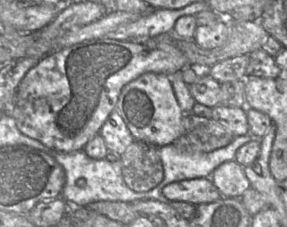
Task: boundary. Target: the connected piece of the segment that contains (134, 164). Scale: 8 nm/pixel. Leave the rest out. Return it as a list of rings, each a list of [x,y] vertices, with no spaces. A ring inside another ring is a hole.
[[[135,140],[120,155],[122,177],[135,192],[147,192],[160,184],[164,169],[158,147]]]

